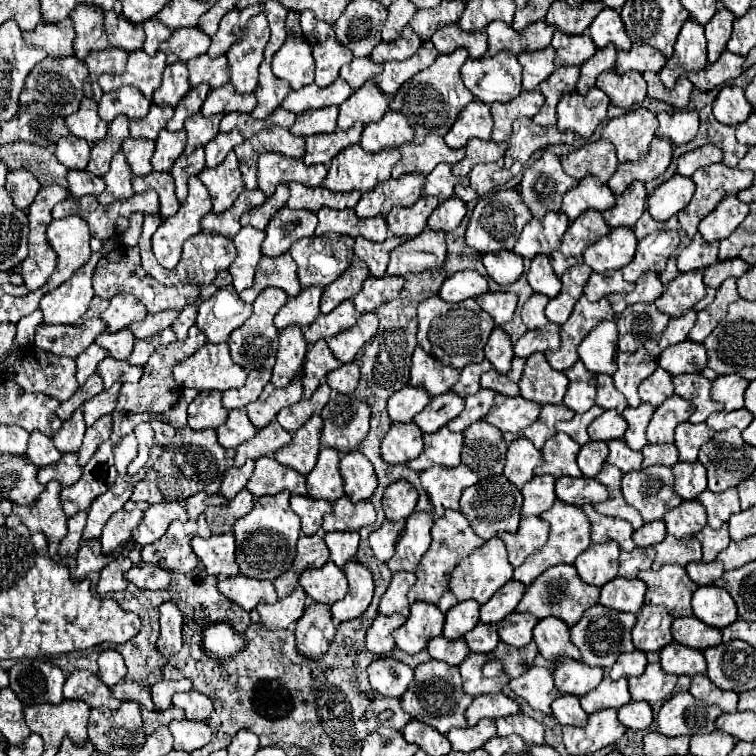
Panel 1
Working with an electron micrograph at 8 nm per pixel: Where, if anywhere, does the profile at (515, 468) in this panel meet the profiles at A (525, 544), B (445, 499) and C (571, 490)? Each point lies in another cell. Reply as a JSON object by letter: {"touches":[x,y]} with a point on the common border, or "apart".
{"A":"apart","B":"apart","C":"apart"}

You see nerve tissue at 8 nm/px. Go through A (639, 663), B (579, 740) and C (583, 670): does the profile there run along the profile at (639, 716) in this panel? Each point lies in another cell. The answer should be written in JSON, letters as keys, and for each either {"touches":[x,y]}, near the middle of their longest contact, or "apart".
{"A":"apart","B":{"touches":[620,721]},"C":"apart"}

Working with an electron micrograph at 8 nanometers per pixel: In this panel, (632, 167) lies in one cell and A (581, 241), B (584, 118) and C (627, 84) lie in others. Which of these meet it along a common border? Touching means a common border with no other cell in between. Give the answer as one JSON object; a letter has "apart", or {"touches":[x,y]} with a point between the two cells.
{"A":"apart","B":"apart","C":"apart"}

